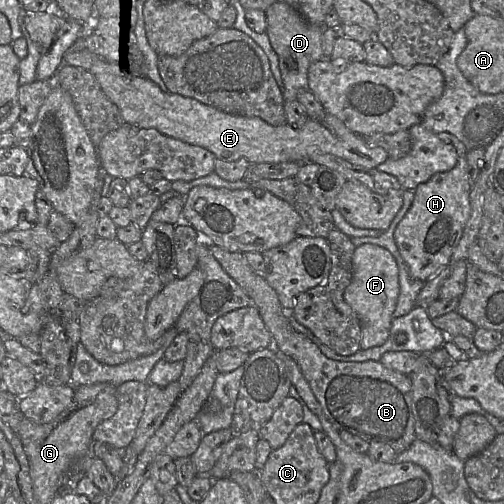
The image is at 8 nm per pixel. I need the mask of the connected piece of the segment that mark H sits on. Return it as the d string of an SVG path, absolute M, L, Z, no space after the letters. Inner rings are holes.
M462 156L453 169L434 174L414 190L412 205L394 231L396 245L413 278L425 282L450 263L451 256L470 217L470 192L472 187L473 185L471 185L469 179L468 162L466 156Z

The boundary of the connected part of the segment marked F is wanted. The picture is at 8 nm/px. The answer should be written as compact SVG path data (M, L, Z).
M373 244L355 248L352 257L352 279L344 291L344 300L361 324L360 349L381 346L389 338L393 312L399 297L399 270L392 254Z

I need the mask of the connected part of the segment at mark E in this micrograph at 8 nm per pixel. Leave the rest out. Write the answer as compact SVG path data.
M98 59L89 69L104 94L119 108L124 122L138 128L154 128L172 138L203 147L216 158L235 161L240 158L255 163L309 162L316 154L333 154L353 164L374 169L384 163L388 153L371 147L363 137L351 131L341 120L326 112L321 119L310 119L299 128L288 123L273 126L259 117L233 115L194 98L164 92L145 76L136 76L117 62Z

